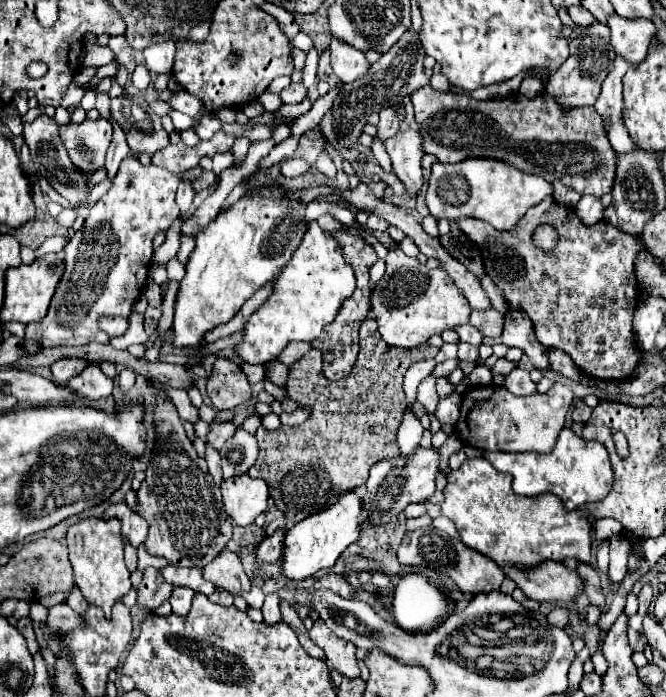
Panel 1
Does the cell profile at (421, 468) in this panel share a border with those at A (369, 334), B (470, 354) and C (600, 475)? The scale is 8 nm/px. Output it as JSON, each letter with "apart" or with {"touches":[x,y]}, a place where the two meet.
{"A":{"touches":[376,463]},"B":"apart","C":"apart"}

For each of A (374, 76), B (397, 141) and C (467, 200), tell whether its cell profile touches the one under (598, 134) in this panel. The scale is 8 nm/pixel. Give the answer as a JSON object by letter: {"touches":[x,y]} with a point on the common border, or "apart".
{"A":{"touches":[418,88]},"B":{"touches":[421,142]},"C":{"touches":[501,162]}}

